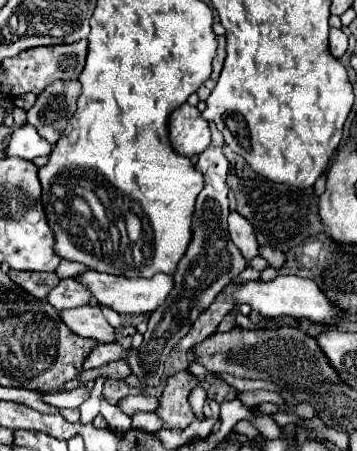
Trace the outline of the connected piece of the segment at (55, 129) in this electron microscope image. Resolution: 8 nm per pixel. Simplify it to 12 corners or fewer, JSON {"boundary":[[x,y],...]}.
{"boundary":[[53,81],[27,111],[55,145],[77,109],[79,81]]}

